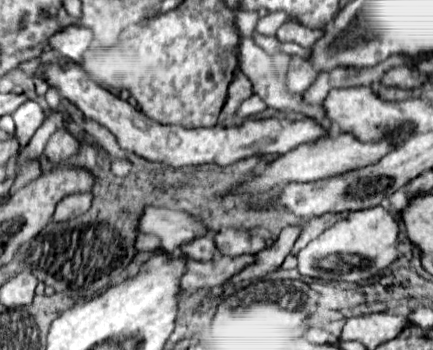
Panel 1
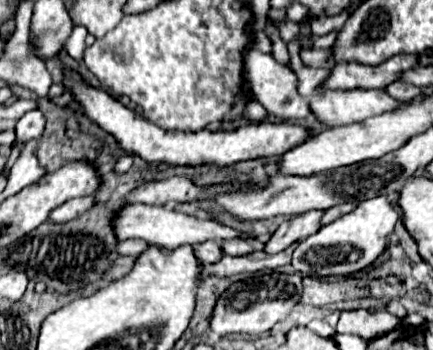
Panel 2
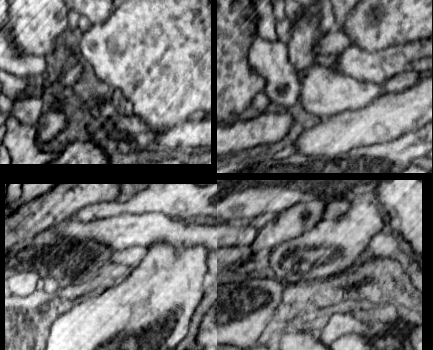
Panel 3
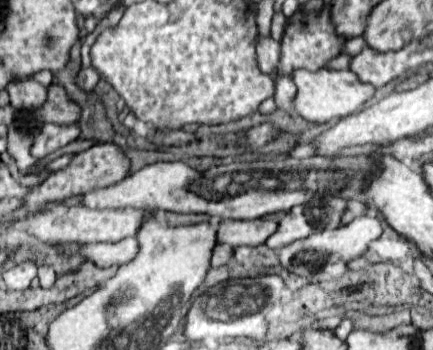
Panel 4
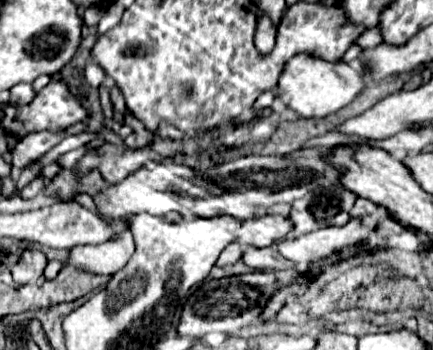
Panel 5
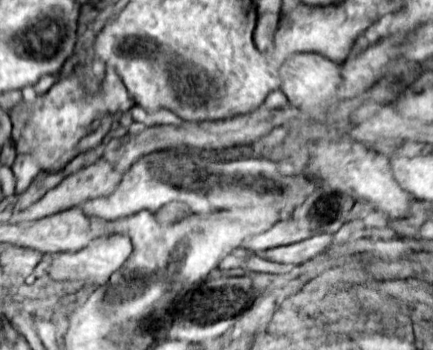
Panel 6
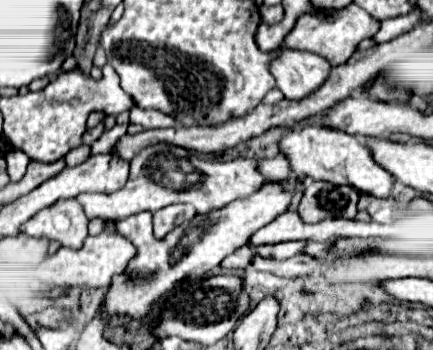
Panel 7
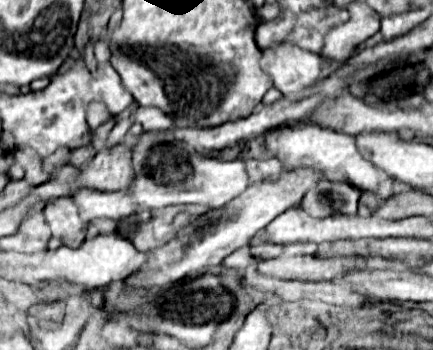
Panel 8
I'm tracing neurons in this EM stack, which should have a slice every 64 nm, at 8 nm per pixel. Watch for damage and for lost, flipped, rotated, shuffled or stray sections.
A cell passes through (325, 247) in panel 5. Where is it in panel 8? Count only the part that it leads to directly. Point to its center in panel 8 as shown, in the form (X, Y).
(263, 252)

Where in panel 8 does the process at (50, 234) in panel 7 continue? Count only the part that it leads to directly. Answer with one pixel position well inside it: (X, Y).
(62, 215)

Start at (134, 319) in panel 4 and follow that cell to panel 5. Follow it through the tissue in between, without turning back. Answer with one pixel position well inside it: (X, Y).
(110, 339)

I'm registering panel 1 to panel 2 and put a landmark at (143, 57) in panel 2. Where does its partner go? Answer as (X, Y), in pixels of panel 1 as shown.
(149, 61)

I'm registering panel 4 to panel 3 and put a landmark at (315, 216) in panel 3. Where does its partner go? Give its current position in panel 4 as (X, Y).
(325, 218)

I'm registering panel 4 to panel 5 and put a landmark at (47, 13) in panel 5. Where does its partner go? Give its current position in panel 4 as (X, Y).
(46, 9)

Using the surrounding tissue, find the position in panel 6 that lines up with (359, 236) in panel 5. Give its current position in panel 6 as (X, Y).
(348, 243)

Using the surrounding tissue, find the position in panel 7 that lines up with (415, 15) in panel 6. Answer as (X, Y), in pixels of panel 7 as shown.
(415, 22)

